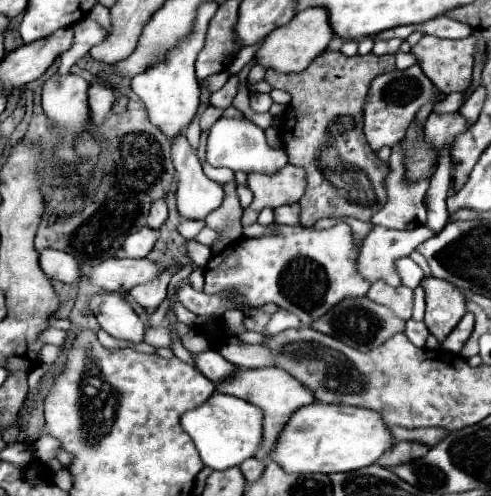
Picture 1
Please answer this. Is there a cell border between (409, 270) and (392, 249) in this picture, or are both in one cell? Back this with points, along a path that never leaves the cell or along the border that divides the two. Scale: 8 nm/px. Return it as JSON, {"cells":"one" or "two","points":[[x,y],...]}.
{"cells":"two","points":[[401,285],[401,280],[399,279],[399,275],[397,275],[396,260],[400,259],[401,257],[405,258],[410,256]]}

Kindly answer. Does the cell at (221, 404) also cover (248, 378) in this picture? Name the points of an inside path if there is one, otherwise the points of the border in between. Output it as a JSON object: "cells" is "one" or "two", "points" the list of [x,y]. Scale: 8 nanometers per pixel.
{"cells":"two","points":[[216,392],[239,397],[239,399],[244,399],[263,410],[264,442],[262,442],[261,448],[257,451],[254,458]]}

